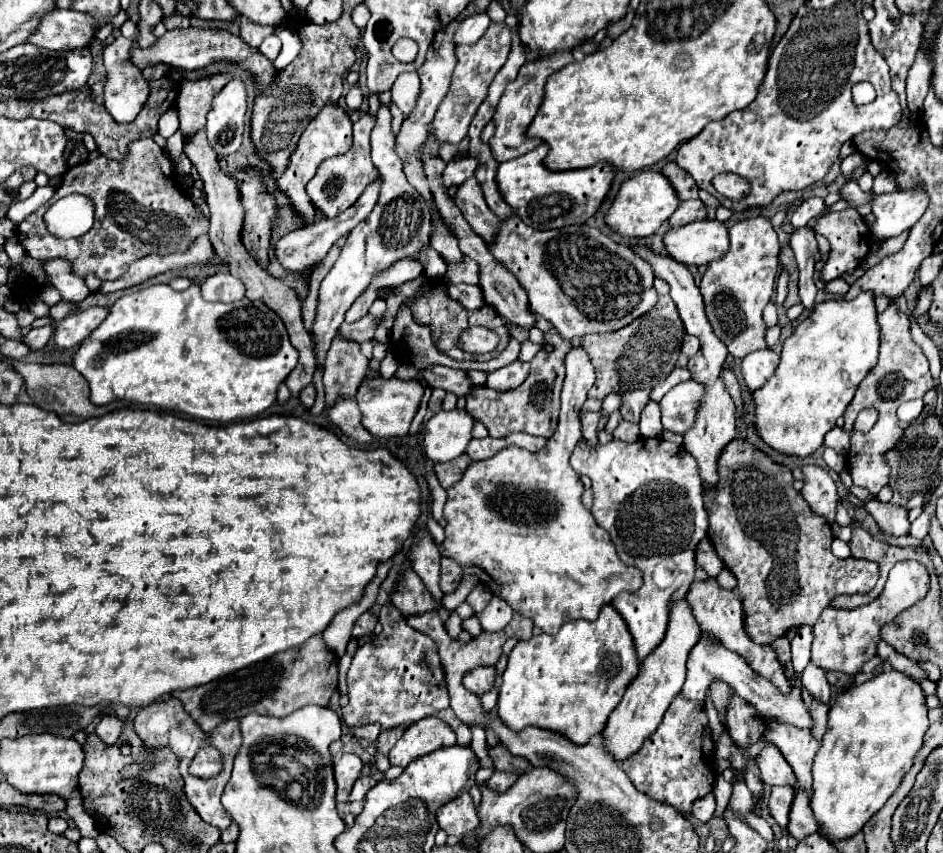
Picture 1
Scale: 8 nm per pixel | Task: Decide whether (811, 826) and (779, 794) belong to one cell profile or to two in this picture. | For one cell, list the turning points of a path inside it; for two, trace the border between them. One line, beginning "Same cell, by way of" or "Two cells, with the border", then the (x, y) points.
Two cells, with the border (786, 830), (787, 821), (789, 821), (791, 805), (795, 798), (796, 788)

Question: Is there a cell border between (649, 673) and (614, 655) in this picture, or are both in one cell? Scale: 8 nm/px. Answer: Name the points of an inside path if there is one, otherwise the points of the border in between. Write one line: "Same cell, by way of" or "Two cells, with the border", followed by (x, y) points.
Two cells, with the border (601, 735), (603, 729), (606, 728), (606, 722), (610, 714), (620, 703), (620, 700), (622, 700), (628, 684), (639, 672), (640, 662)

